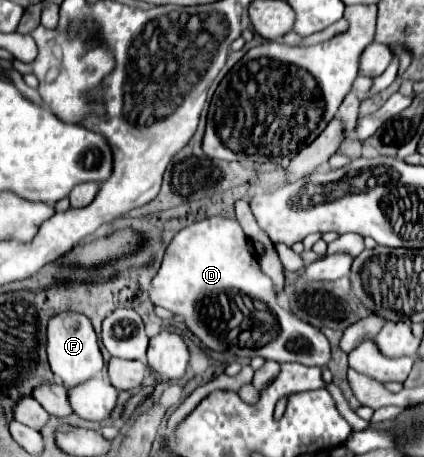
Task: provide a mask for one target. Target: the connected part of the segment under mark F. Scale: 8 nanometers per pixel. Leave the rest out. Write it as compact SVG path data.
M60 312L48 322L48 362L52 372L62 380L66 388L78 386L88 378L100 376L104 368L104 360L98 348L98 338L92 328L92 322L78 312Z

